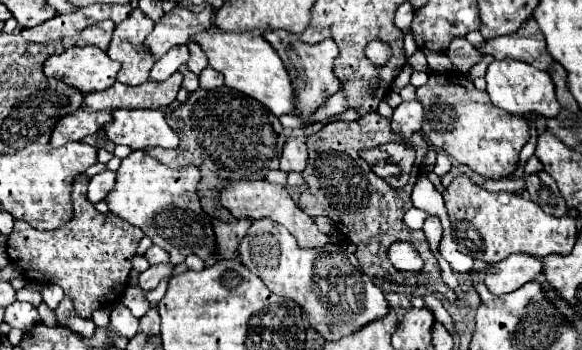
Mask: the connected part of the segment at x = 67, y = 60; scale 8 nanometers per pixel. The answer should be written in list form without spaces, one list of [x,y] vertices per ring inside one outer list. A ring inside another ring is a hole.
[[[71,47],[61,55],[49,57],[43,65],[43,73],[47,77],[61,79],[69,87],[87,95],[111,87],[119,67],[121,65],[109,59],[109,55],[99,47]]]

